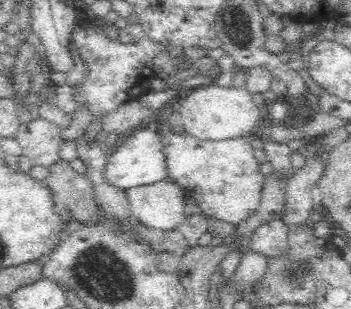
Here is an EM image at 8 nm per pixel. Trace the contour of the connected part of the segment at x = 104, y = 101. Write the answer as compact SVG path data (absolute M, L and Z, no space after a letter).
M128 23L125 31L132 39L128 44L111 40L99 29L91 27L78 27L71 34L71 51L68 51L70 60L73 64L81 61L89 71L83 79L71 83L71 101L75 103L76 110L85 109L91 119L103 120L109 113L115 113L125 101L131 101L148 91L150 81L158 75L152 59L161 53L160 48L150 43L142 29L135 24Z

